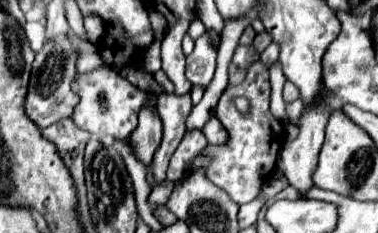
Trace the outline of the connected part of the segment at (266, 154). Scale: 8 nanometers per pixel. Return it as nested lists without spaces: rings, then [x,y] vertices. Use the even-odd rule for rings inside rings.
[[[257,61],[249,67],[247,79],[237,89],[227,87],[225,93],[221,95],[219,103],[217,103],[215,117],[229,131],[229,143],[221,145],[221,147],[207,145],[203,149],[203,153],[197,155],[197,161],[193,161],[193,165],[191,165],[191,167],[203,167],[207,171],[207,177],[217,187],[225,189],[229,193],[229,197],[239,205],[253,201],[257,197],[261,185],[265,183],[263,177],[267,177],[275,169],[275,159],[277,159],[279,149],[271,149],[275,121],[269,113],[269,93],[271,93],[269,71],[261,61]],[[237,97],[245,97],[251,103],[251,113],[249,115],[241,115],[235,109],[235,99]]]

